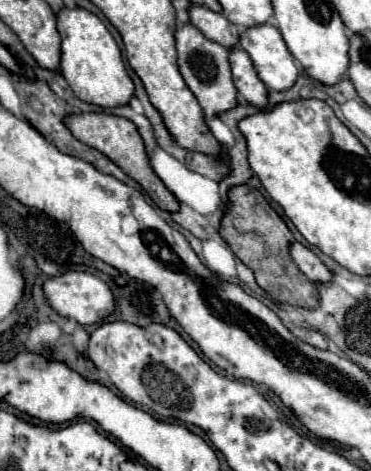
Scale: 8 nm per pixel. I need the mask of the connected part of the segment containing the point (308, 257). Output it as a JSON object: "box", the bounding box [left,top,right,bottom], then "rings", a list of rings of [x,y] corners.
{"box":[289,241,331,283],"rings":[[[299,241],[289,243],[289,253],[291,253],[291,259],[297,263],[297,267],[313,283],[323,283],[323,281],[331,279],[331,271],[321,263],[321,259],[313,251],[309,251],[305,245],[301,245]]]}

